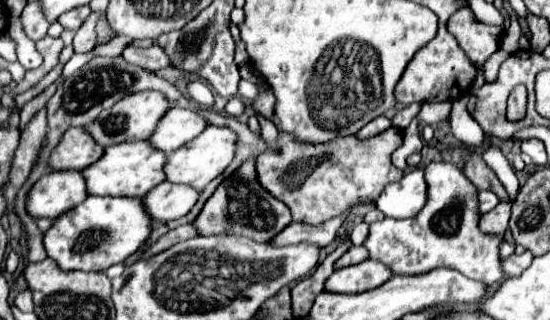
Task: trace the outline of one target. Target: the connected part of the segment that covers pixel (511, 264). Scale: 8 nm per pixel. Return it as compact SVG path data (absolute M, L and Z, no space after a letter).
M523 252L521 256L513 254L509 258L501 258L501 266L503 266L503 276L509 278L509 276L517 276L521 274L525 268L529 268L533 260L533 254L531 252Z

